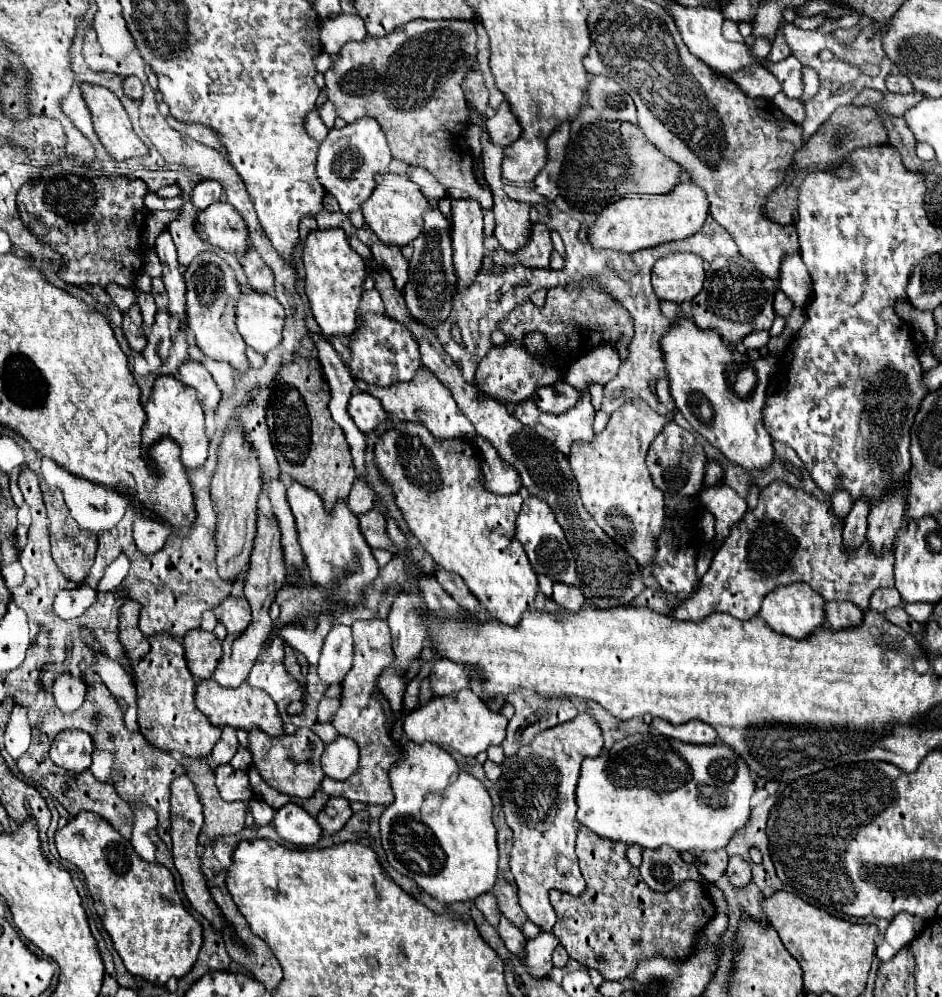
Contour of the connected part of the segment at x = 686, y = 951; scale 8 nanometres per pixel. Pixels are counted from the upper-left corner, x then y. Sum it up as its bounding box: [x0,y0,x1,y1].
[551,827,715,981]

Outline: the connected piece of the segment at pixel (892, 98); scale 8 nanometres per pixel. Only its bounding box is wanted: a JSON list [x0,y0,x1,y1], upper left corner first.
[881,93,923,117]

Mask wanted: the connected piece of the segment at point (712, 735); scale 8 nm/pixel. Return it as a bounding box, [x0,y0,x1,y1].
[651,717,717,745]

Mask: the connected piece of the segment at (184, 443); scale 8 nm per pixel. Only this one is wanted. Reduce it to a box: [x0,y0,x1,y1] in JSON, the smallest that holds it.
[141,375,207,469]

